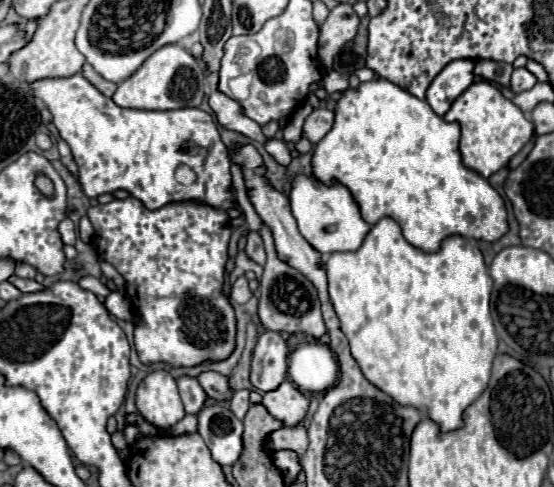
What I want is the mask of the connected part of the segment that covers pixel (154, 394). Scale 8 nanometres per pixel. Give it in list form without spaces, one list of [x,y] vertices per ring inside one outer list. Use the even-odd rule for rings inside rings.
[[[165,370],[149,372],[137,388],[137,412],[155,428],[171,428],[183,416],[183,404],[175,378]]]

